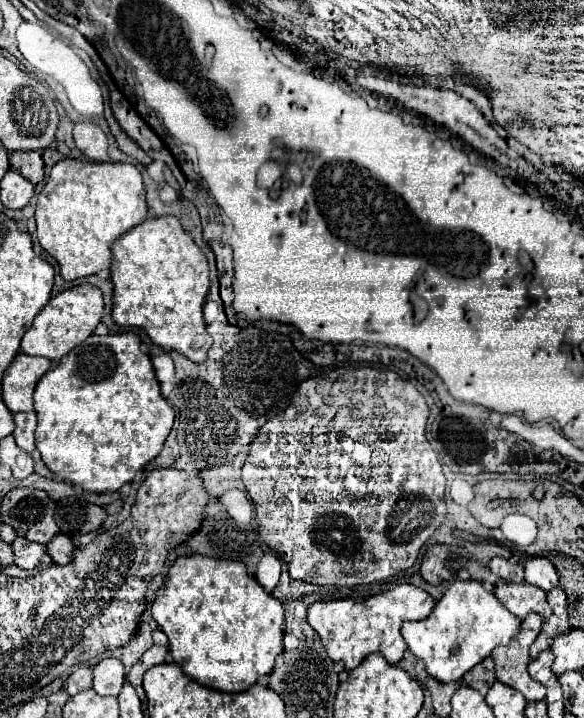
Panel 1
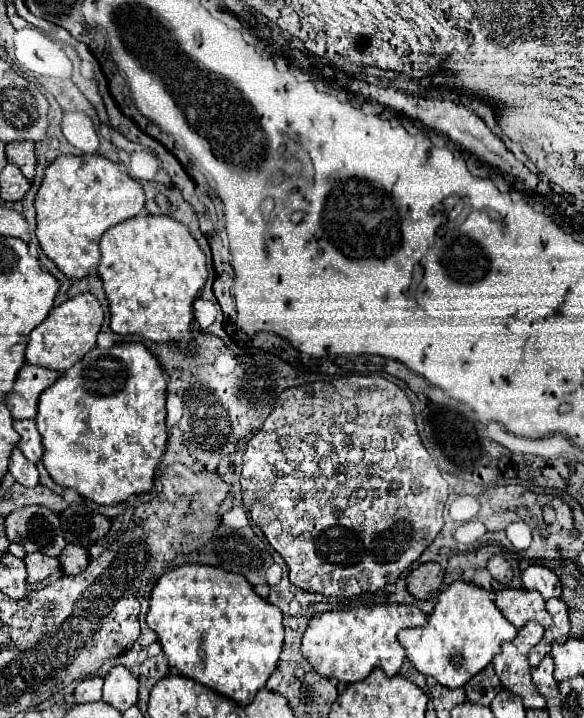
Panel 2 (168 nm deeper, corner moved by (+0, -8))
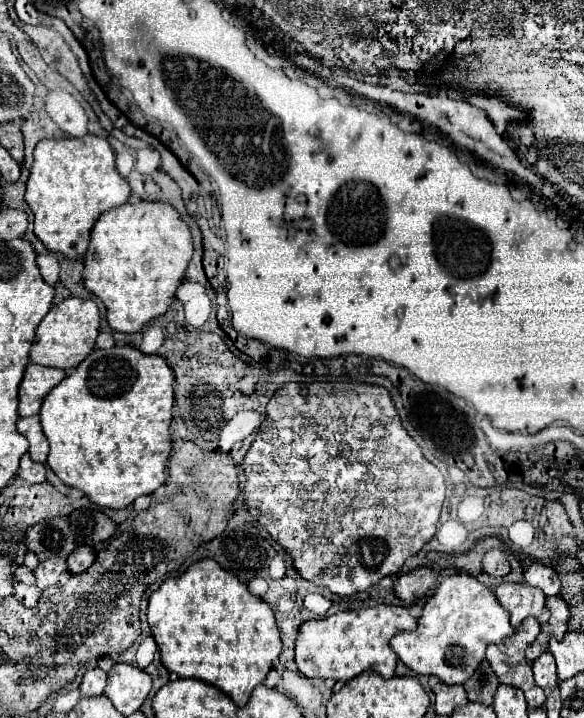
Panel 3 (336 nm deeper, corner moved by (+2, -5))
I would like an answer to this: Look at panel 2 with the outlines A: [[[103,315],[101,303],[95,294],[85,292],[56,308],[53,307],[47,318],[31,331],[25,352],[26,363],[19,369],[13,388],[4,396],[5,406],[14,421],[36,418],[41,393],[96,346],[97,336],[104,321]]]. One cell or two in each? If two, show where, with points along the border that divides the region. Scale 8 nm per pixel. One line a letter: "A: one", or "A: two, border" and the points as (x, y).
A: two, border (26, 363), (56, 369), (61, 373)

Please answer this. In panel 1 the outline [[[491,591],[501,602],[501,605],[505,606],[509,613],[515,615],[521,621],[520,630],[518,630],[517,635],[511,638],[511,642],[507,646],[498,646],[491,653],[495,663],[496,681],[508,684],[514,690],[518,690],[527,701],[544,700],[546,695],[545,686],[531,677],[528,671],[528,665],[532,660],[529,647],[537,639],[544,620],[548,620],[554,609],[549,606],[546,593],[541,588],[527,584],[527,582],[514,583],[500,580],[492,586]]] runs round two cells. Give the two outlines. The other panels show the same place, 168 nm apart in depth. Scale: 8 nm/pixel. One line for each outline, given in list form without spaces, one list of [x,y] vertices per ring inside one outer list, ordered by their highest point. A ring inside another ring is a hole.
[[[500,580],[492,586],[491,591],[501,605],[519,621],[524,620],[530,612],[540,614],[544,620],[548,620],[553,614],[554,609],[549,606],[546,593],[527,582],[514,583]]]
[[[530,612],[521,621],[520,630],[511,638],[511,642],[507,646],[498,646],[491,653],[495,663],[496,681],[518,690],[527,701],[544,700],[546,695],[545,686],[531,677],[528,671],[532,660],[529,647],[537,639],[543,622],[540,614]]]

